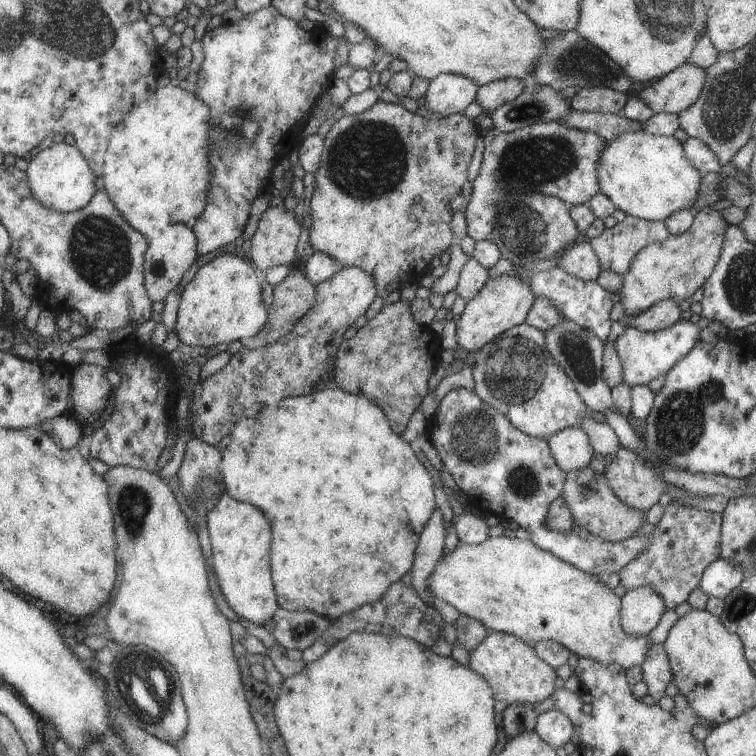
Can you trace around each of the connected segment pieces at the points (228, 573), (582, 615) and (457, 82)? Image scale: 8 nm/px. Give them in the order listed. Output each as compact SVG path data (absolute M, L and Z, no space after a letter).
M224 492L218 496L214 507L206 512L205 518L214 576L226 603L239 618L262 626L263 622L269 620L275 610L279 609L277 596L274 592L273 577L270 575L270 544L273 541L270 521L258 508L239 502Z
M487 537L476 545L457 544L451 554L438 557L434 569L428 576L430 592L436 598L451 604L460 615L467 615L482 622L491 631L517 637L528 645L539 641L555 641L571 654L602 665L619 665L625 670L640 667L649 655L651 644L647 637L630 635L621 625L621 598L603 585L595 575L579 570L554 553L540 549L529 539Z
M442 73L430 80L421 104L443 117L461 113L471 100L477 98L478 88L470 77Z

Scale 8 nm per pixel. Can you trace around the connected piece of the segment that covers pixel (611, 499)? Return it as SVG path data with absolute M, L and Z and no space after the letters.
M589 466L565 473L561 498L571 513L575 528L585 528L590 536L615 542L635 536L637 528L645 523L646 511L623 504L611 490L603 473L595 472Z

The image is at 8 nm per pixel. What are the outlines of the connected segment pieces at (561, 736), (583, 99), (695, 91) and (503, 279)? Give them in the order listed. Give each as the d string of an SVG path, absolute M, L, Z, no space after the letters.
M556 710L543 711L536 718L534 731L555 750L561 749L565 742L569 742L573 734L573 725L569 717Z
M581 87L570 97L570 108L573 111L587 111L592 113L621 113L627 96L607 87Z
M683 63L660 79L651 81L639 92L639 98L654 113L675 113L690 106L698 98L706 71L691 63Z
M509 273L488 277L475 296L465 302L463 311L455 318L454 337L450 343L453 346L461 346L468 351L467 354L478 351L503 331L523 323L534 304L534 299L530 284L519 275Z

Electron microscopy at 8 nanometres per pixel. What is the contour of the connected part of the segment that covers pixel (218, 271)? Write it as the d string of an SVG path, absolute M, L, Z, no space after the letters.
M221 253L209 257L201 262L191 281L187 283L180 294L176 311L176 320L173 332L180 342L189 346L211 346L233 340L241 340L257 334L265 326L265 306L261 302L261 284L255 276L253 266L247 258L239 258L234 253Z

